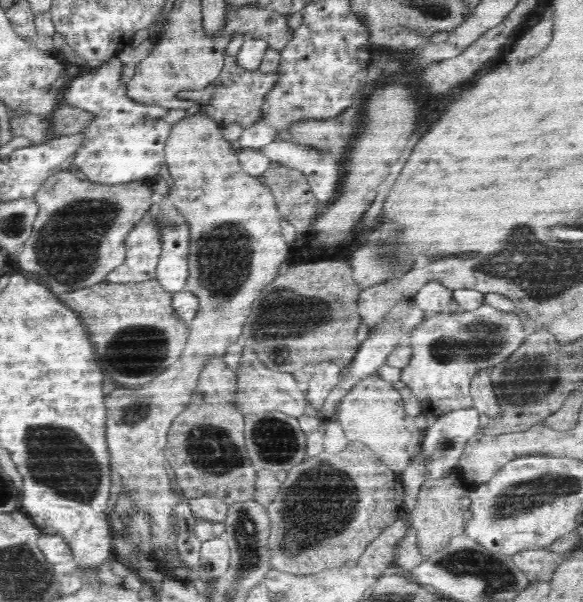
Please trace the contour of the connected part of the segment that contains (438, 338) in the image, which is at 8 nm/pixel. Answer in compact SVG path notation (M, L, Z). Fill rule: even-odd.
M487 302L470 311L451 312L447 310L430 314L425 318L425 322L421 322L407 338L411 342L410 347L413 348L413 358L411 358L409 366L401 370L403 372L401 380L415 392L419 400L429 400L425 404L429 404L433 408L432 415L439 416L445 412L459 410L459 408L471 408L474 401L469 392L469 384L471 384L473 376L485 368L505 362L525 342L525 338L527 338L527 334L521 320L517 318L517 314L503 312L493 308Z

